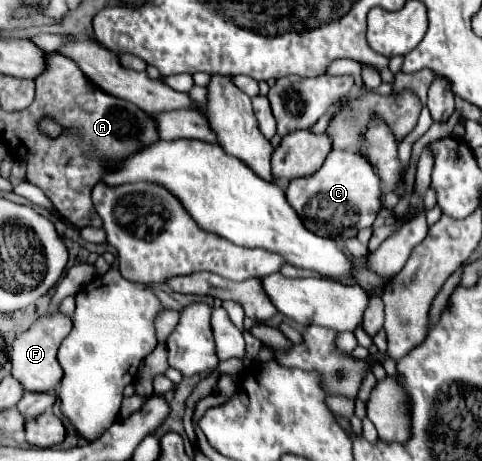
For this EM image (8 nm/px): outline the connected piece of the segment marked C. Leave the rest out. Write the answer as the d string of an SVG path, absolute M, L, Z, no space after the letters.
M331 151L323 163L323 167L313 173L311 177L305 179L293 179L287 185L287 201L289 205L297 211L297 215L305 221L305 227L309 227L309 231L323 235L323 237L343 237L347 233L347 237L357 235L359 229L371 227L375 221L375 215L381 207L381 179L377 177L373 165L369 165L369 161L357 153L351 151Z

